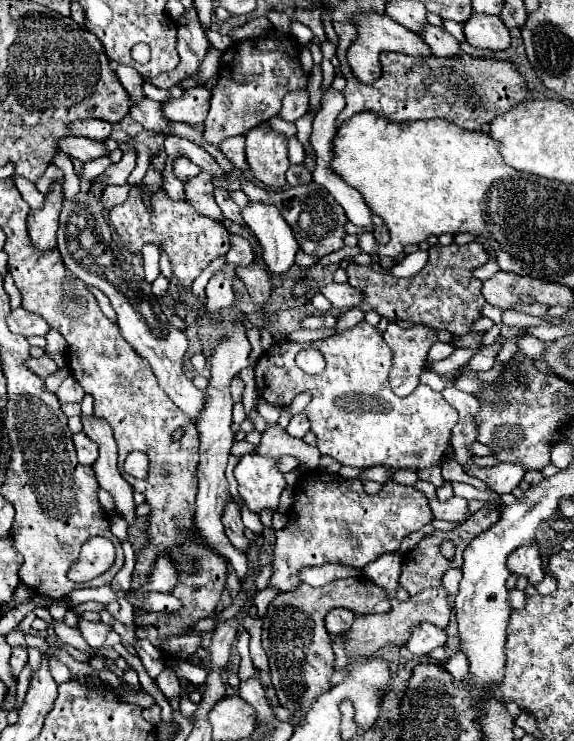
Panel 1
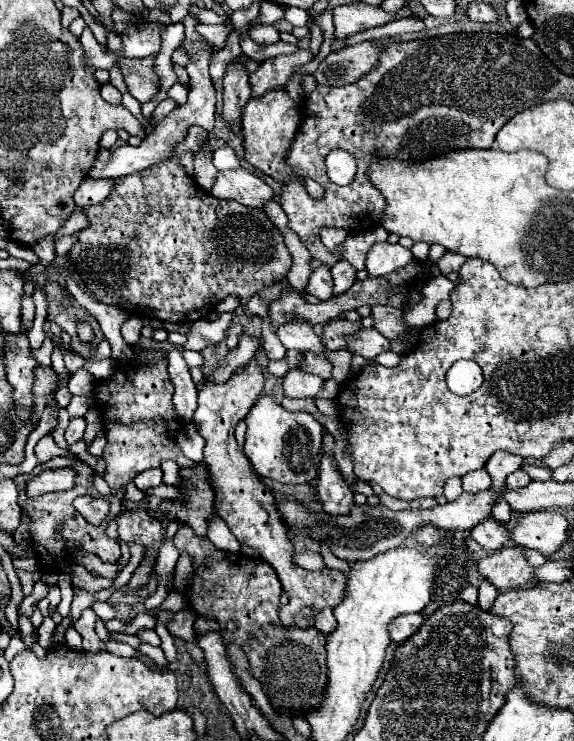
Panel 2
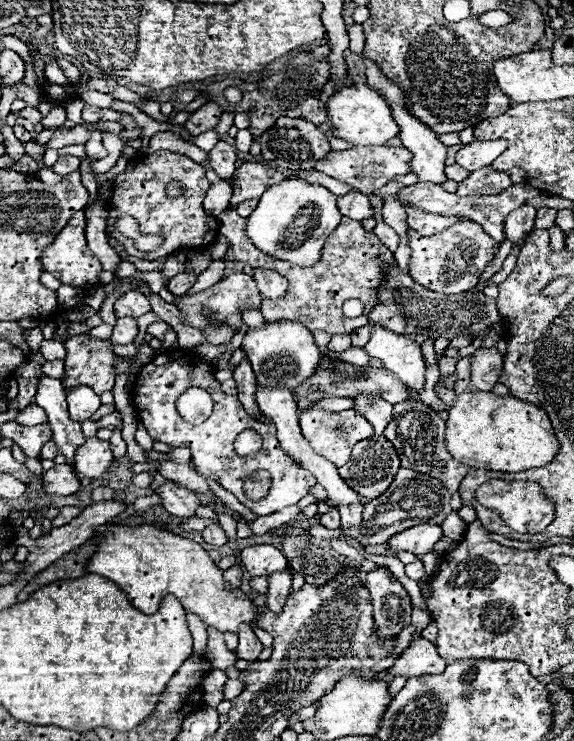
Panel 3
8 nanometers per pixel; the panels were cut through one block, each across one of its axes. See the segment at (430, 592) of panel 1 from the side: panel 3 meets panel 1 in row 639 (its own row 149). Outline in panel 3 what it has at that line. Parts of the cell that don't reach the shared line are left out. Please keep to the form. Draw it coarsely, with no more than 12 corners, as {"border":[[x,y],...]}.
{"border":[[404,146],[330,152],[314,170],[372,194],[408,174]]}

